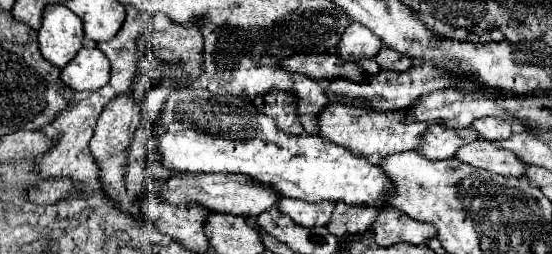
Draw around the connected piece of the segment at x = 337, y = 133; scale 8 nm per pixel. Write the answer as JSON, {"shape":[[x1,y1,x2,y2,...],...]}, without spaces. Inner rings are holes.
{"shape":[[336,99,320,115,320,137,354,151,354,155,366,157,386,157,396,151,418,149,422,145,422,135,434,123,406,123,406,111,378,111,356,105,342,105]]}

